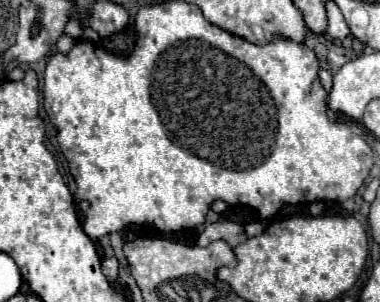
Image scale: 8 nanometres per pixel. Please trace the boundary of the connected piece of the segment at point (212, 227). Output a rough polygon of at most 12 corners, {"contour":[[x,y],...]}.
{"contour":[[234,222],[208,224],[198,244],[224,240],[232,248],[246,240],[244,228]]}

